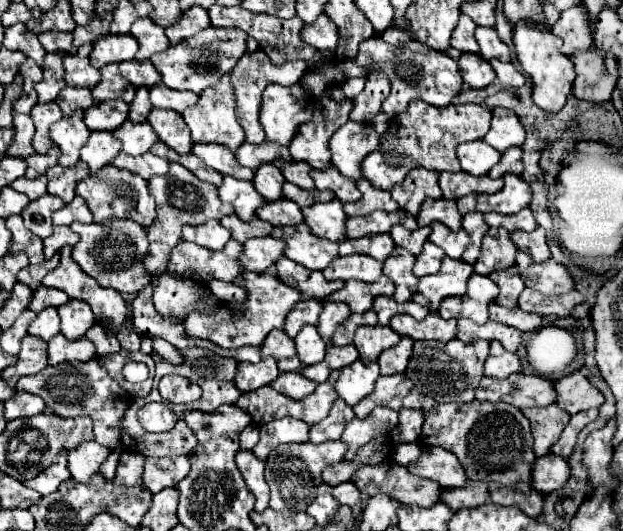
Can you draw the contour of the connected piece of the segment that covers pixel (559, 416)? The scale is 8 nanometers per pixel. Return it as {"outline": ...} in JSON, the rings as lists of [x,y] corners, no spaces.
{"outline":[[[556,403],[542,409],[524,409],[522,411],[532,425],[534,437],[534,455],[542,457],[550,453],[550,447],[558,441],[560,433],[570,421],[570,413],[560,409]]]}

